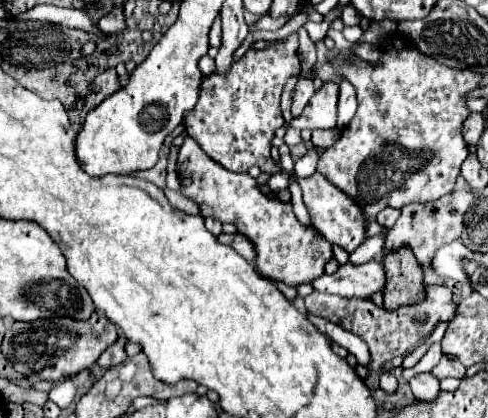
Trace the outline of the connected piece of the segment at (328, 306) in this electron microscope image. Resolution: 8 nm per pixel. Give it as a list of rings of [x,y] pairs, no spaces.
[[[443,285],[427,287],[427,297],[423,303],[399,307],[397,311],[391,311],[391,313],[383,311],[383,307],[373,305],[369,299],[343,299],[343,297],[325,295],[319,291],[313,291],[309,297],[305,297],[305,305],[311,315],[317,315],[335,325],[341,325],[343,329],[359,335],[369,345],[369,351],[371,351],[371,363],[367,367],[369,371],[381,371],[383,363],[393,361],[395,357],[409,355],[415,347],[419,347],[431,335],[431,331],[439,323],[453,321],[457,313],[457,303],[453,301],[451,291]]]

